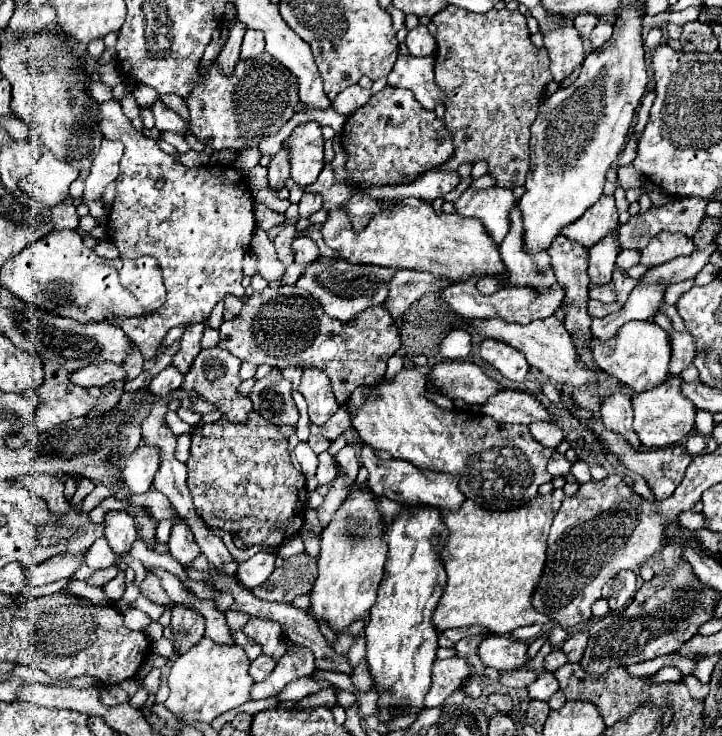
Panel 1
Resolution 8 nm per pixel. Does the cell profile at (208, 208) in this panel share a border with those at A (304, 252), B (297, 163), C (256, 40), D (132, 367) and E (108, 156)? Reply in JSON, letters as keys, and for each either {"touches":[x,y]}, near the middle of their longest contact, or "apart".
{"A":"apart","B":"apart","C":"apart","D":{"touches":[139,349]},"E":{"touches":[122,152]}}

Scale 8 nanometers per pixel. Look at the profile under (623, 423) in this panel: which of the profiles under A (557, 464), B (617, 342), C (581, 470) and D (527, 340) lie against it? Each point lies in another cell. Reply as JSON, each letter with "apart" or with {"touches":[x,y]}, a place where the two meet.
{"A":"apart","B":{"touches":[627,385]},"C":"apart","D":{"touches":[611,392]}}

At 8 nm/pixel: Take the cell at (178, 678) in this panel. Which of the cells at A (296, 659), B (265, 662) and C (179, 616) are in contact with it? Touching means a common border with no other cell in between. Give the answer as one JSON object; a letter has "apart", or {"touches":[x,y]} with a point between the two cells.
{"A":{"touches":[250,690]},"B":{"touches":[249,673]},"C":{"touches":[190,647]}}

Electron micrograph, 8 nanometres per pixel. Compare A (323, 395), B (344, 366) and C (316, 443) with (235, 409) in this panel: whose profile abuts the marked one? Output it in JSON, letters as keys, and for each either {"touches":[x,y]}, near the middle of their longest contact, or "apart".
{"A":"apart","B":{"touches":[230,353]},"C":"apart"}

